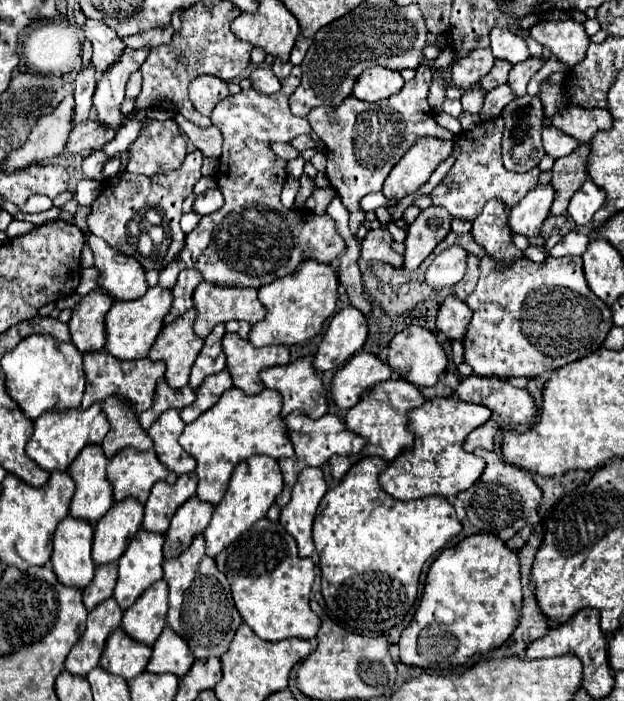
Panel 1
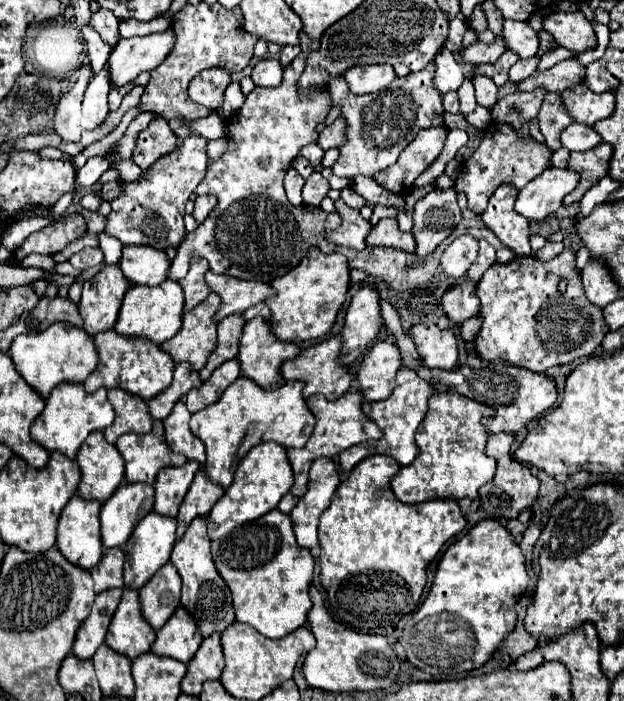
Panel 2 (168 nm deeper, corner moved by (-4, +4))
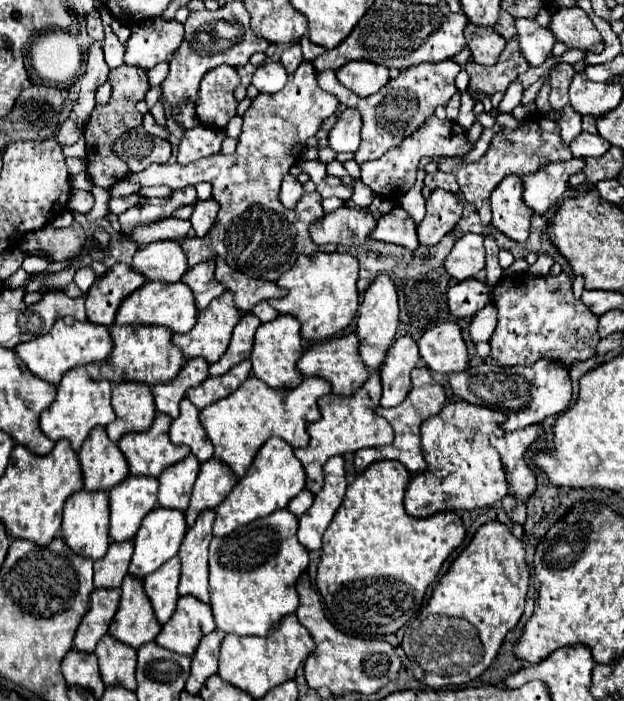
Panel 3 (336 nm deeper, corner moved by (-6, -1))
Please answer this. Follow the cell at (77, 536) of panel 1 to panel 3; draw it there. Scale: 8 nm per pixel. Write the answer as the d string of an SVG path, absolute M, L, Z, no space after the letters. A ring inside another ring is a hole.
M76 491L64 505L64 519L62 519L62 537L70 545L70 549L78 555L92 557L94 561L104 557L110 537L108 537L108 493L106 491Z

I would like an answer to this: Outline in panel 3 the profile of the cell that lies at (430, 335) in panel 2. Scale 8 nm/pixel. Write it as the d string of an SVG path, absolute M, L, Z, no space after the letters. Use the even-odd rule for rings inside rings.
M454 321L428 329L420 341L420 357L436 373L458 373L468 367L468 349Z

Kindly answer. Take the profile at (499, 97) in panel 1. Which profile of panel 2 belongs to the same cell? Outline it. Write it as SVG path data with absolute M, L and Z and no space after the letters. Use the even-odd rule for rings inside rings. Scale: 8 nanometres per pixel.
M564 60L548 70L536 70L530 78L516 82L520 92L532 92L534 88L544 88L552 94L562 94L566 88L574 88L584 80L584 66L576 60Z

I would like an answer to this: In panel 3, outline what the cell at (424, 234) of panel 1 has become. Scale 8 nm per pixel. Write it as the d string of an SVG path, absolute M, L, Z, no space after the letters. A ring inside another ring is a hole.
M434 189L426 199L426 217L418 225L418 239L422 245L436 245L446 233L454 229L462 217L462 199L456 193Z

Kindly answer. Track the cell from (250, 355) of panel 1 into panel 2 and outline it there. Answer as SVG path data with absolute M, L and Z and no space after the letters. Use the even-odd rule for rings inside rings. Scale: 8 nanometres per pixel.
M254 318L244 324L244 332L240 338L240 348L238 348L238 360L242 366L242 376L254 380L260 388L264 390L274 390L284 384L284 378L280 376L280 366L282 362L296 358L298 356L298 346L292 342L282 342L272 336L270 326L262 318Z

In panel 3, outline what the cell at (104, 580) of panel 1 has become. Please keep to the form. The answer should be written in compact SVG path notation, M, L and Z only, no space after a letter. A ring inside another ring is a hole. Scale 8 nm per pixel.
M112 541L106 555L94 561L94 585L120 587L124 575L128 573L132 549L134 549L132 541L124 541L124 543Z

